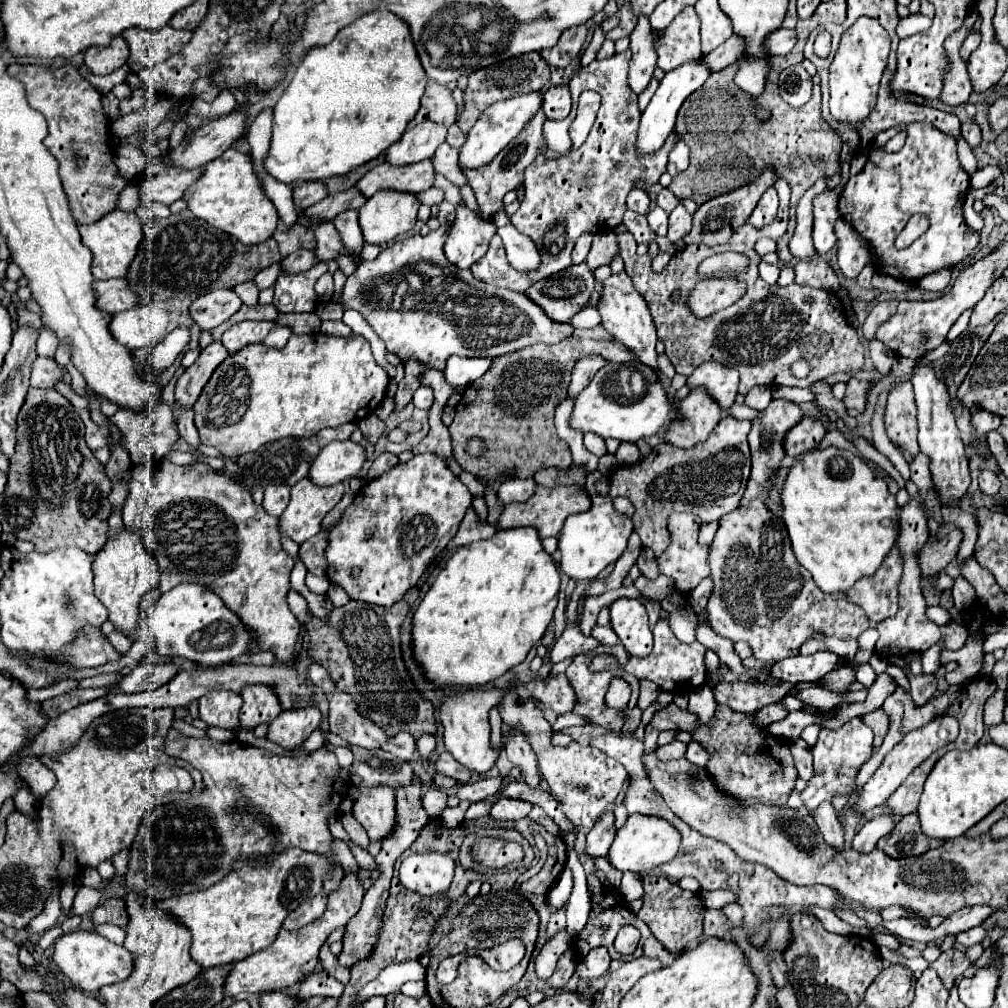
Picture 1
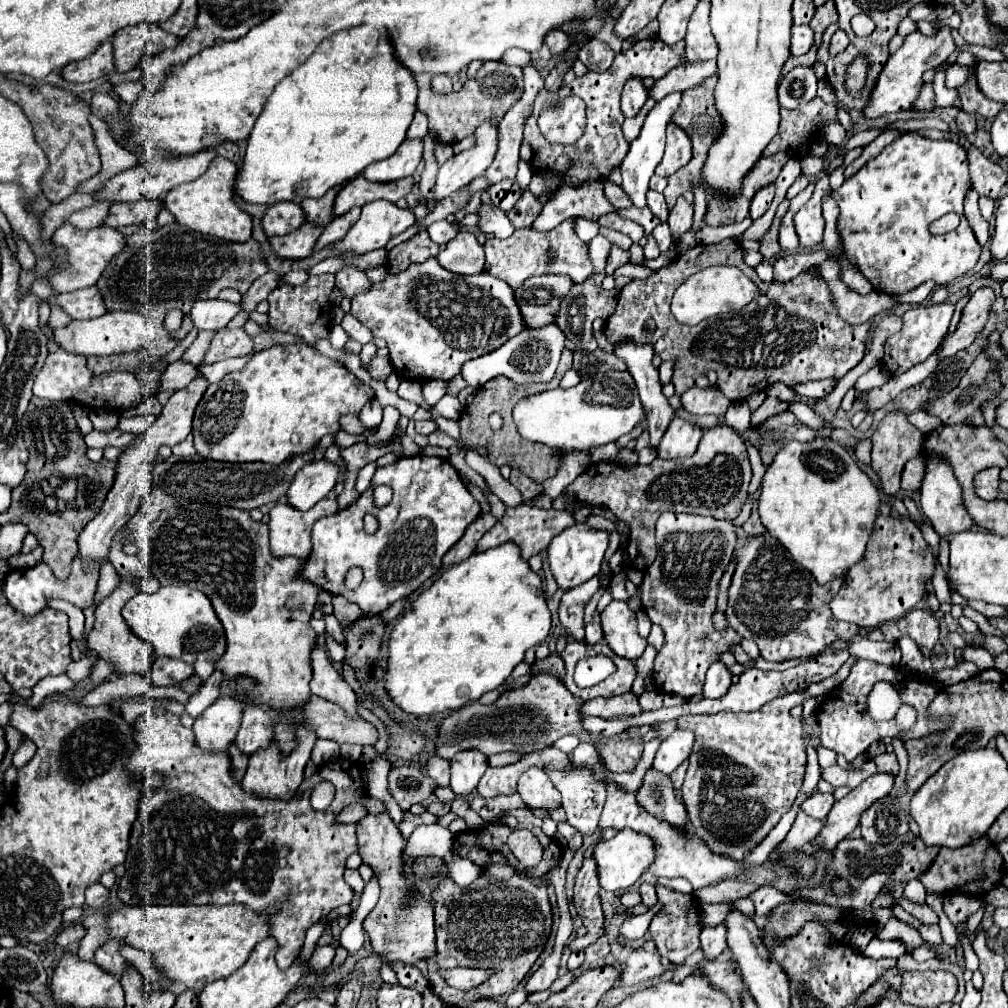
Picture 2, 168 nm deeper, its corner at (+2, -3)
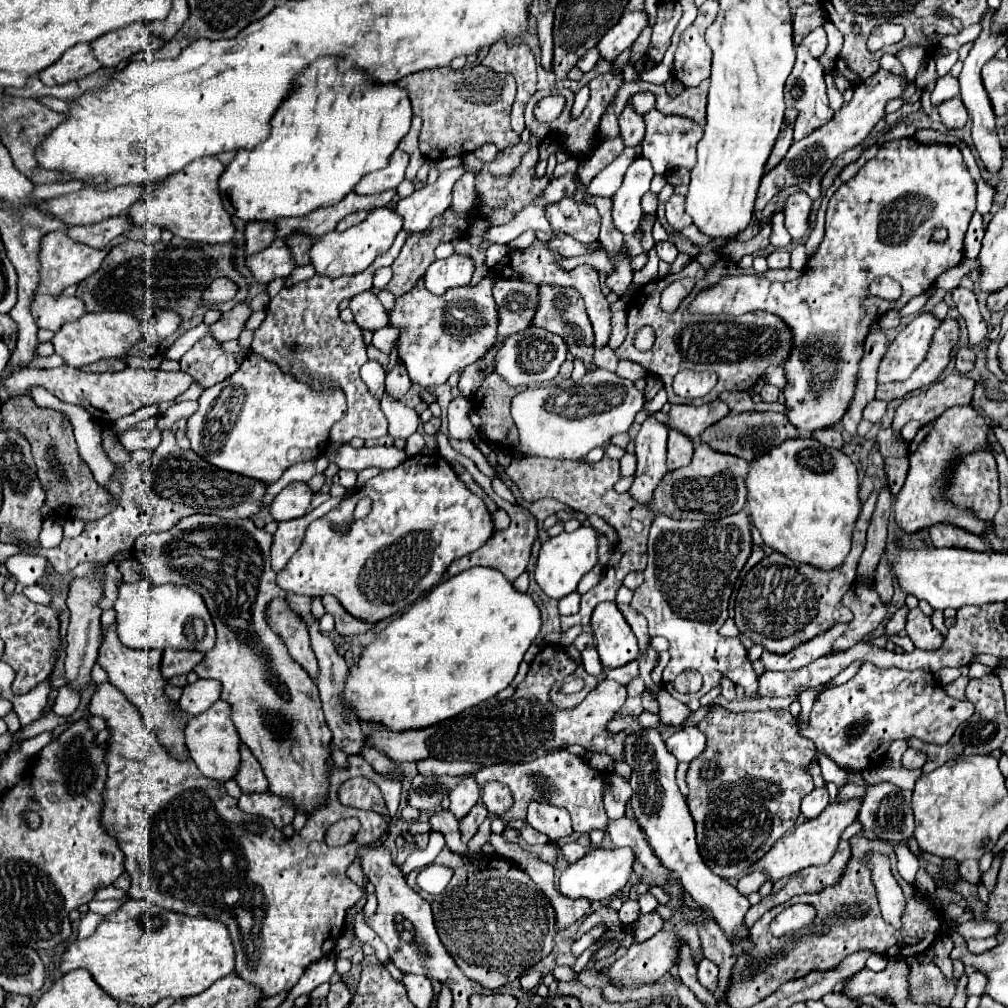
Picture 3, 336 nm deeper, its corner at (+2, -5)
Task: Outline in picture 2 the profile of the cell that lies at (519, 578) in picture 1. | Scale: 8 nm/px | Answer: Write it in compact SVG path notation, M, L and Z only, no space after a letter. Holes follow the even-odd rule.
M513 542L475 552L445 570L393 624L385 688L395 704L409 714L429 716L433 712L461 708L503 684L513 668L523 662L525 652L549 636L551 612L541 588L543 578L531 570L527 560L521 560L521 552L517 552L517 544Z

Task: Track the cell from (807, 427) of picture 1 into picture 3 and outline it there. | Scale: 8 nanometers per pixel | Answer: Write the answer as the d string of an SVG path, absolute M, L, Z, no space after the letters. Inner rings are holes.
M743 412L743 414L729 414L709 426L701 434L701 442L709 444L717 452L733 454L745 460L753 460L761 454L767 454L787 438L797 438L797 428L787 420L785 414L779 412Z

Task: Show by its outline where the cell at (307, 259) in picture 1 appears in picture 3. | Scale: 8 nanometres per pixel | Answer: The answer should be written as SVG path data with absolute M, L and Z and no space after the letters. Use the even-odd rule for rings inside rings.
M245 302L237 304L233 310L221 314L221 318L209 328L213 336L217 336L217 340L223 344L227 340L237 340L239 334L243 332L243 326L247 322L247 318L251 316L251 310Z

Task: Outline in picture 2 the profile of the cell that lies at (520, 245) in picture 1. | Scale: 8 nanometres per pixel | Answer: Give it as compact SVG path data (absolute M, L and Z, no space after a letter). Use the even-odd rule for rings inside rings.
M481 204L481 210L479 210L479 216L481 216L481 222L479 222L479 230L487 232L487 234L493 234L497 238L507 238L513 234L513 224L509 222L507 214L501 210L501 208L493 208L493 206L485 206Z

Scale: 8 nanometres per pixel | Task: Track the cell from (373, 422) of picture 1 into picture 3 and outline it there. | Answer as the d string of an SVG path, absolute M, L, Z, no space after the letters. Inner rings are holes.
M339 470L339 472L335 474L333 482L345 486L347 490L349 490L349 488L355 488L355 486L357 486L357 472L355 472L355 470Z

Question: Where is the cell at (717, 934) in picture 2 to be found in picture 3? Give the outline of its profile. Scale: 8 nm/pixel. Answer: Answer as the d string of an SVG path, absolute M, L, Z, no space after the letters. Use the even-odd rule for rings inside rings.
M701 960L699 968L697 968L697 978L699 982L709 990L709 992L715 992L717 990L717 966L711 962L711 960Z

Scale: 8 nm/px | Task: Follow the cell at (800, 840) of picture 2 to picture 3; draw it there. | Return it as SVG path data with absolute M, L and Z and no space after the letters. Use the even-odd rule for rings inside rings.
M753 872L753 874L745 874L739 884L737 884L737 890L743 894L743 896L749 896L751 892L757 892L761 888L761 884L765 882L765 876L759 872Z

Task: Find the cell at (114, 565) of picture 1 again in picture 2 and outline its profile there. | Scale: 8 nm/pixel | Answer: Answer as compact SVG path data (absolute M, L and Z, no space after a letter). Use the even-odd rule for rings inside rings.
M121 576L117 588L97 604L97 608L95 608L95 626L93 626L93 630L89 632L89 638L87 638L89 646L99 656L113 660L115 670L119 670L123 674L129 674L129 672L149 674L149 668L151 668L151 662L153 662L153 648L147 642L143 642L141 638L137 638L131 632L131 628L127 626L125 618L121 616L121 610L123 610L125 602L131 600L137 592L139 592L139 580L133 578L133 576Z

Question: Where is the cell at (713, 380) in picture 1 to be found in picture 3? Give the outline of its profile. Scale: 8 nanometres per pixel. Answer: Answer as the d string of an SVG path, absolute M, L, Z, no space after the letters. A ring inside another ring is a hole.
M715 400L711 404L703 404L703 406L675 404L675 406L671 406L665 426L669 430L677 430L677 432L685 434L687 438L695 440L705 428L709 428L713 422L721 420L727 414L729 414L729 408L719 400Z

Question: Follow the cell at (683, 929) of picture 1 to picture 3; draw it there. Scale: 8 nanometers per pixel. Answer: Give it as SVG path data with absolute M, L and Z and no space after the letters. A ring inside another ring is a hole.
M687 944L681 946L681 952L679 952L679 966L677 966L677 972L679 972L679 978L681 982L693 990L693 994L697 998L705 998L705 996L713 996L709 990L705 990L699 980L697 980L697 968L693 966L693 960L691 960L691 948Z

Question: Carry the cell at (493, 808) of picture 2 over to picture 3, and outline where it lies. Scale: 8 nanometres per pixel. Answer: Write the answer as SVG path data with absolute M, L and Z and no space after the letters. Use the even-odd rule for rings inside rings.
M475 804L473 810L459 822L459 828L461 828L461 840L463 842L469 842L473 838L473 834L477 832L479 824L487 818L487 808L483 804Z

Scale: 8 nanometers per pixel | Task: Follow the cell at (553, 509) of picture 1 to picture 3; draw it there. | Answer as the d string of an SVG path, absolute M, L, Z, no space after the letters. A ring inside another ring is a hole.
M437 432L437 441L438 441L438 449L439 455L442 458L445 458L448 462L452 462L453 460L459 460L467 470L469 470L469 474L473 476L473 480L495 500L495 504L499 506L499 508L503 508L507 514L509 514L509 518L511 518L511 526L507 528L507 530L497 530L491 538L489 538L489 542L485 544L485 546L481 546L479 550L475 550L475 552L471 552L469 556L463 556L463 558L459 558L459 560L455 560L451 566L449 566L449 576L455 576L455 574L461 574L461 572L465 572L465 570L469 570L469 568L473 568L473 566L487 566L487 568L493 568L493 570L499 570L509 582L515 582L523 572L525 572L525 566L527 566L527 562L529 562L529 554L531 554L531 546L533 546L533 540L537 538L537 520L525 510L525 508L521 508L521 506L513 506L513 504L509 504L509 502L505 502L505 500L501 500L495 492L493 492L493 488L491 488L491 480L485 476L485 474L481 474L479 470L477 470L477 466L469 460L469 458L465 458L465 456L461 456L461 454L457 454L457 452L453 452L453 448L450 446L448 437L441 433Z

